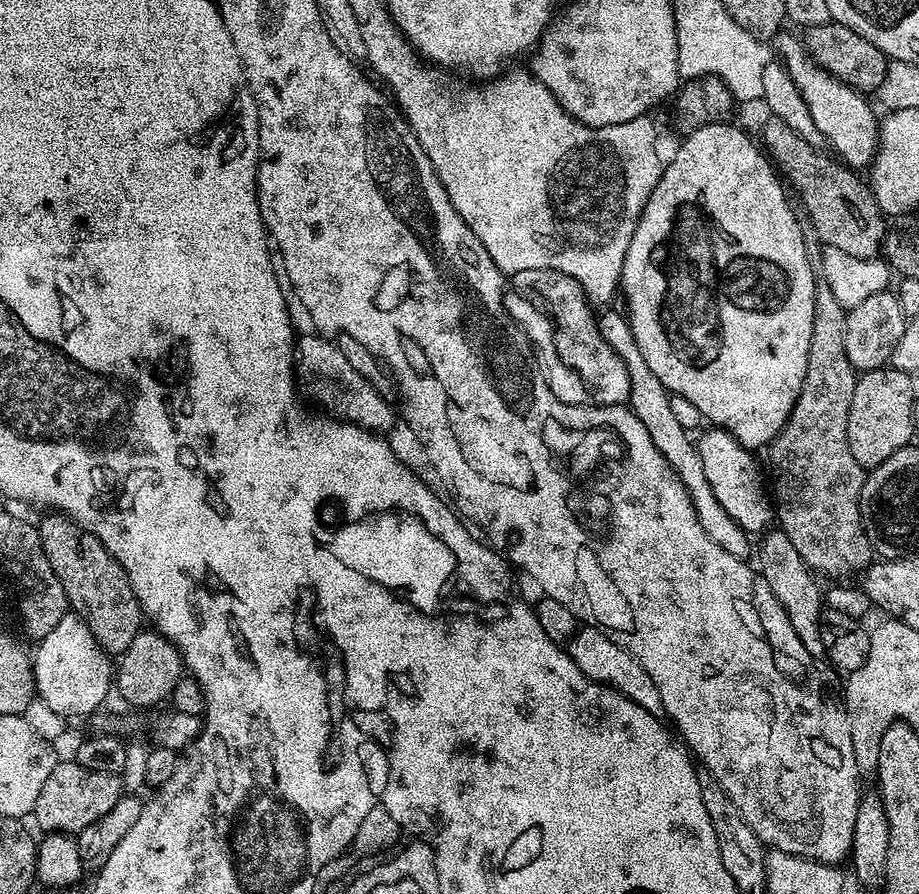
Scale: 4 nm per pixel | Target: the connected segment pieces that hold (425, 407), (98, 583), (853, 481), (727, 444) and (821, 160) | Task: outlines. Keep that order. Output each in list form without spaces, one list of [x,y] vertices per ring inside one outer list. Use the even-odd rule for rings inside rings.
[[[338,45],[330,46],[330,52],[330,108],[316,110],[316,120],[308,124],[308,130],[302,130],[300,140],[290,148],[296,150],[294,156],[260,156],[256,169],[256,199],[260,201],[262,222],[268,230],[271,243],[278,252],[280,247],[280,252],[284,255],[283,275],[286,280],[288,275],[301,306],[308,311],[308,316],[316,327],[313,329],[319,335],[329,338],[349,336],[354,343],[361,344],[366,351],[373,352],[378,359],[388,363],[388,368],[396,379],[396,388],[400,391],[399,415],[400,412],[404,415],[409,430],[420,439],[429,462],[436,467],[437,478],[446,487],[452,488],[451,499],[454,504],[456,499],[455,507],[459,515],[465,521],[473,520],[488,535],[487,543],[495,551],[506,554],[515,567],[517,564],[541,588],[540,592],[545,597],[562,602],[567,610],[573,612],[577,621],[583,622],[587,627],[600,629],[607,634],[610,642],[622,646],[622,650],[637,660],[654,686],[658,686],[658,698],[662,698],[664,716],[676,723],[675,731],[682,737],[691,755],[699,761],[703,771],[711,774],[718,786],[726,790],[730,802],[738,806],[742,818],[761,842],[769,849],[804,856],[826,865],[839,865],[840,860],[847,861],[852,850],[855,816],[862,797],[862,776],[855,766],[850,726],[847,724],[845,709],[837,701],[836,705],[824,697],[824,692],[820,689],[820,676],[812,665],[815,664],[814,658],[806,646],[802,646],[798,634],[794,634],[794,626],[790,626],[786,610],[782,610],[763,575],[755,567],[752,569],[751,563],[734,558],[734,554],[726,554],[722,546],[710,542],[706,530],[702,530],[702,522],[698,522],[698,514],[688,491],[658,446],[654,446],[646,426],[632,413],[631,407],[593,406],[591,403],[568,403],[552,399],[552,395],[539,381],[528,381],[528,377],[500,368],[500,363],[493,364],[492,352],[484,340],[496,332],[489,316],[492,316],[492,301],[500,300],[500,276],[488,261],[490,254],[486,246],[482,246],[474,230],[470,230],[470,226],[466,226],[466,222],[454,210],[430,158],[426,158],[418,138],[412,133],[393,97],[371,75],[364,76],[365,69],[360,69],[356,65],[359,63]]]
[[[44,515],[48,516],[38,520],[42,550],[46,550],[46,558],[50,558],[50,566],[54,566],[54,574],[58,574],[62,590],[66,590],[69,609],[82,622],[86,622],[90,634],[94,634],[98,646],[102,646],[109,657],[123,656],[130,642],[134,642],[134,638],[142,631],[140,603],[130,586],[126,570],[122,570],[110,550],[106,550],[106,546],[102,546],[94,534],[75,524],[69,516]]]
[[[823,278],[817,279],[814,294],[814,330],[810,334],[806,378],[802,382],[802,390],[798,394],[798,402],[794,402],[790,418],[766,448],[768,464],[772,467],[773,478],[776,479],[774,500],[778,505],[779,531],[784,532],[790,542],[794,542],[794,547],[798,549],[798,554],[802,554],[804,563],[821,577],[852,576],[855,572],[860,574],[874,563],[872,544],[866,538],[860,513],[860,495],[866,469],[854,462],[854,454],[850,454],[850,442],[846,434],[848,411],[850,402],[854,399],[854,386],[858,375],[850,358],[846,358],[847,317],[847,311],[842,302],[834,298],[830,286],[826,286]]]
[[[712,426],[707,429],[701,440],[698,440],[702,470],[706,470],[706,478],[710,481],[710,490],[714,490],[714,498],[722,502],[722,510],[730,514],[749,534],[760,534],[774,520],[774,504],[770,492],[764,489],[764,480],[760,477],[760,468],[749,449],[744,448],[726,430]],[[768,524],[768,525],[767,525]],[[756,532],[756,533],[755,533]]]
[[[777,116],[768,118],[764,124],[764,144],[767,155],[775,162],[790,188],[792,183],[791,191],[800,195],[799,207],[802,212],[804,207],[803,215],[806,220],[808,215],[807,223],[816,232],[821,245],[842,250],[853,258],[874,260],[881,255],[886,217],[880,211],[869,185],[863,179],[860,181],[853,169],[817,145],[806,142],[798,130],[790,130],[790,126],[786,126],[786,122]]]

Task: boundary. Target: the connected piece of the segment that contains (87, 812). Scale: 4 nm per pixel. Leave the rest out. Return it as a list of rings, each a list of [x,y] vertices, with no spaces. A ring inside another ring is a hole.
[[[61,759],[54,766],[50,776],[43,783],[42,790],[39,791],[38,800],[34,803],[31,813],[31,819],[36,819],[36,824],[41,828],[41,833],[50,832],[66,832],[69,834],[78,834],[82,830],[86,830],[86,826],[90,826],[90,822],[98,822],[98,818],[102,818],[102,814],[106,814],[114,806],[114,802],[118,802],[120,796],[125,795],[126,789],[124,781],[117,774],[106,774],[98,770],[86,770],[86,766],[77,764],[75,759]]]

